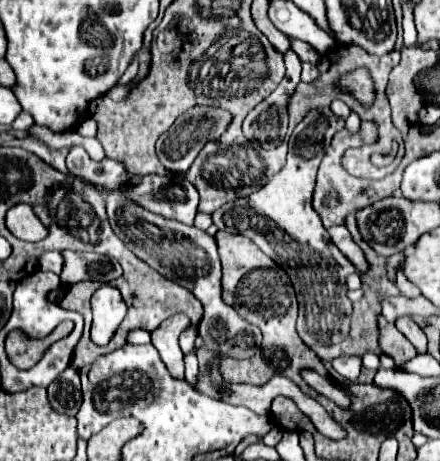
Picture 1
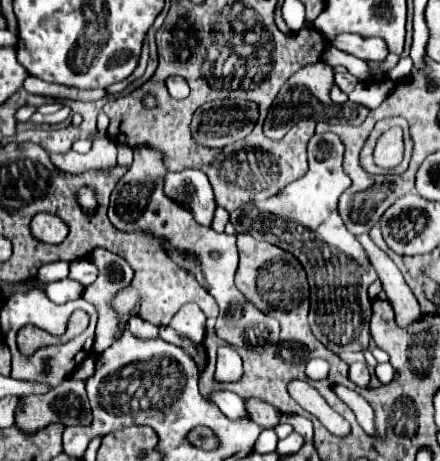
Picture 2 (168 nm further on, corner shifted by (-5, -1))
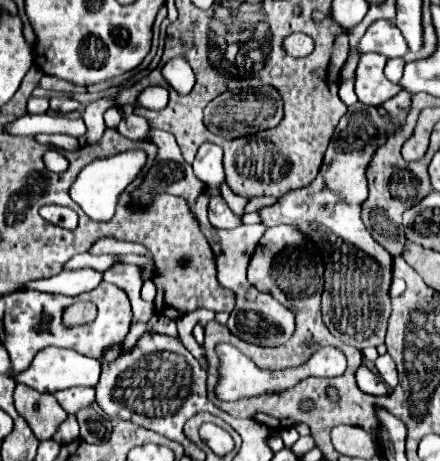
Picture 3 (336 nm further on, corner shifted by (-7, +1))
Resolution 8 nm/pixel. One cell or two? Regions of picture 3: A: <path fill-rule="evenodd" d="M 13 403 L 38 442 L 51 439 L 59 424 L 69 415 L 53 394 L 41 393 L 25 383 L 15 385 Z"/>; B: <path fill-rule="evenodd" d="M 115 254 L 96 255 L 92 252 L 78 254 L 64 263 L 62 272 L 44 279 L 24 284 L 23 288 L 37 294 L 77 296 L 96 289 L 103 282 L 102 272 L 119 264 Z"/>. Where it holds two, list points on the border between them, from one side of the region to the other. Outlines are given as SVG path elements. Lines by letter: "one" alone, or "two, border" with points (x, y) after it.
A: one
B: two, border (63, 270), (86, 267), (101, 272)

